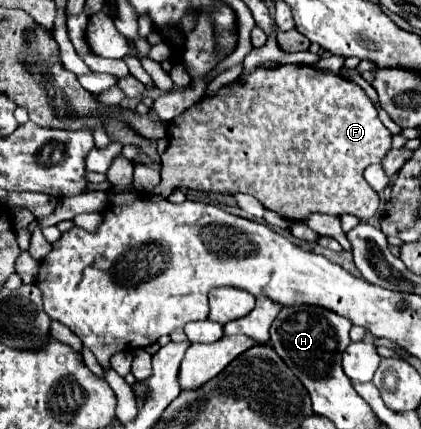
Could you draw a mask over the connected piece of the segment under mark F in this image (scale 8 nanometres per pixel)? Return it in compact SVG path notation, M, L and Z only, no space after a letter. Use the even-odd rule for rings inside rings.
M306 64L254 68L238 82L222 86L214 96L198 100L170 122L168 148L162 154L162 182L152 190L152 198L156 202L166 200L178 188L228 196L242 192L292 222L302 222L314 212L354 214L368 220L376 214L380 198L364 180L364 170L374 162L382 162L390 146L390 130L380 122L376 104L358 84Z

